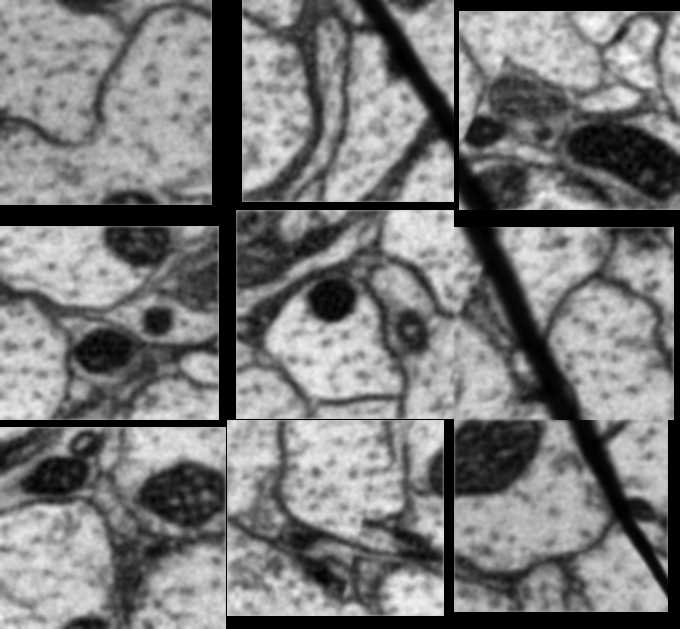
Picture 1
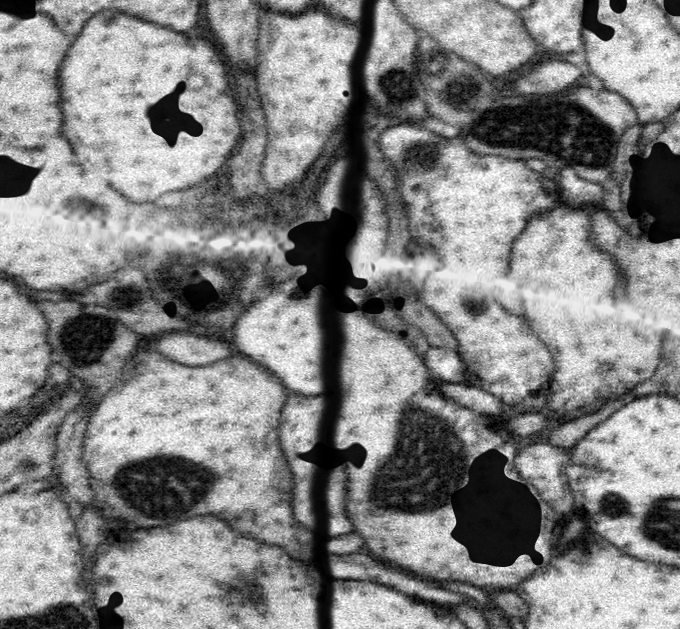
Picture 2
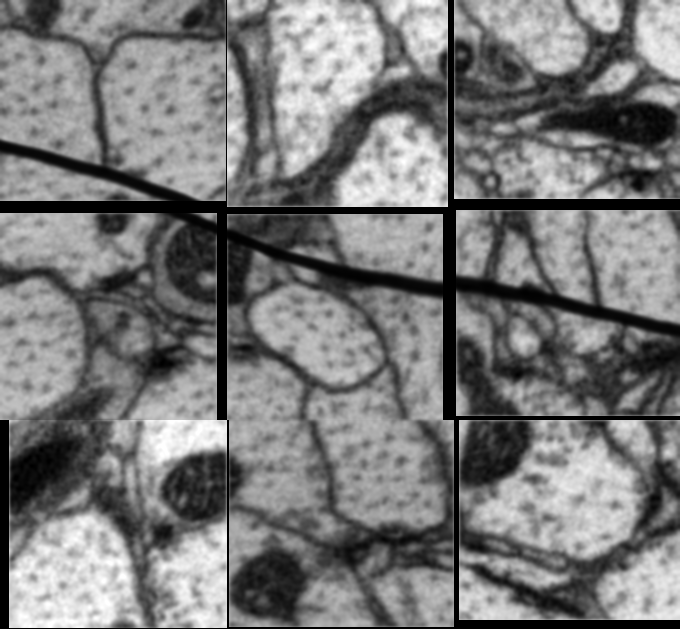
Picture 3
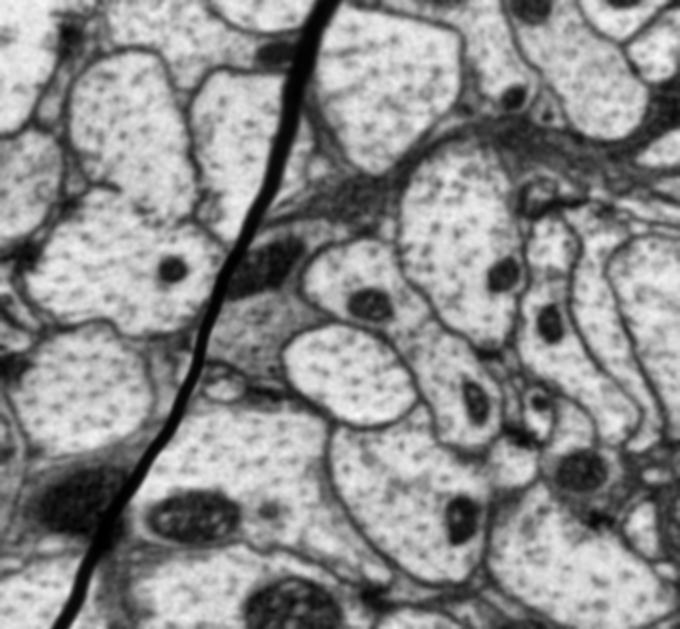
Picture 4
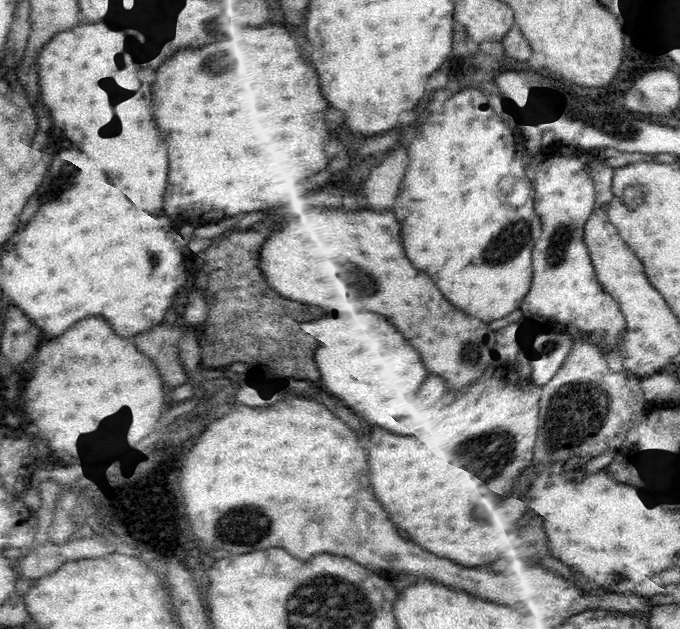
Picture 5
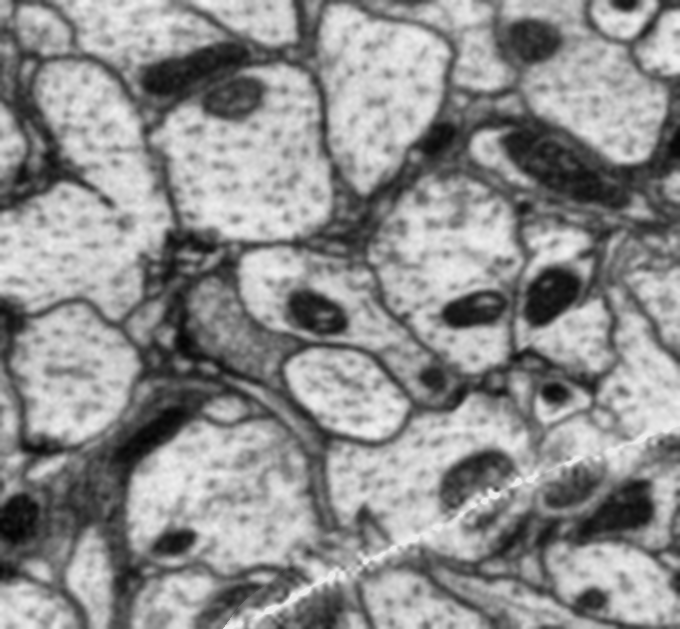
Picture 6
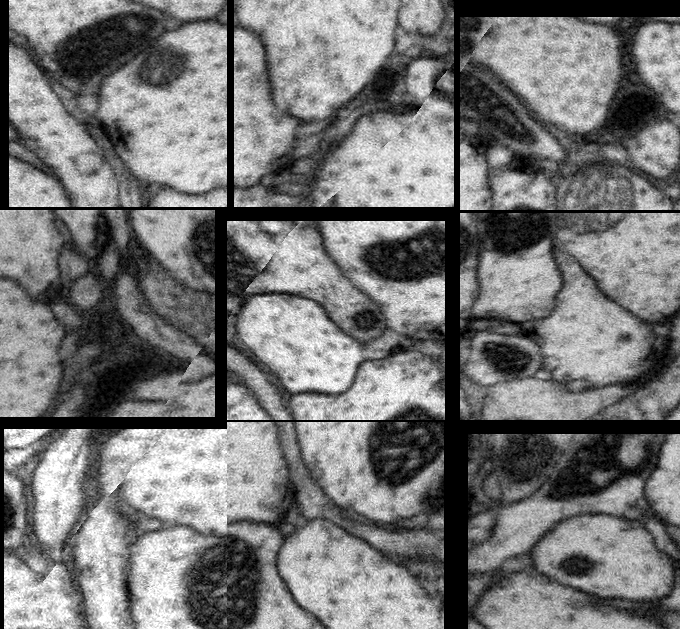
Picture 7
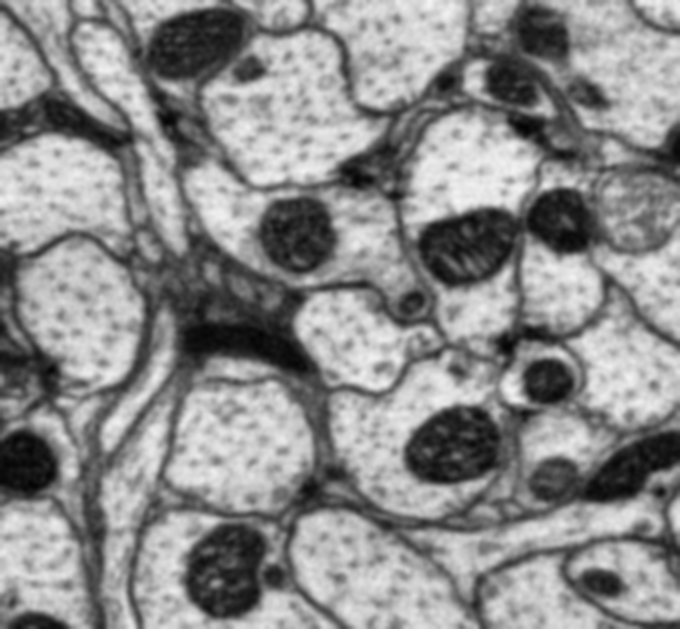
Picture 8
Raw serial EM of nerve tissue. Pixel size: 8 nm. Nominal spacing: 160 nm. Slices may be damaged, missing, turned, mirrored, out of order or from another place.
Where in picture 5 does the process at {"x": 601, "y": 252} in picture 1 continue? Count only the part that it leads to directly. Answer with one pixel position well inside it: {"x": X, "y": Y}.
{"x": 652, "y": 336}

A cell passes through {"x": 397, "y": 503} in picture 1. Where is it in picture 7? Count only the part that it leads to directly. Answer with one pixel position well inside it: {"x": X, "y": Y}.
{"x": 401, "y": 400}

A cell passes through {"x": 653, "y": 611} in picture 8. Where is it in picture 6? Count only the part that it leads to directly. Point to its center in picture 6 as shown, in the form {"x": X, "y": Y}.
{"x": 617, "y": 582}

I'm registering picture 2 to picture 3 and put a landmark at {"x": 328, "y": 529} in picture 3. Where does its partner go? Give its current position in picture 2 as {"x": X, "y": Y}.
{"x": 303, "y": 538}

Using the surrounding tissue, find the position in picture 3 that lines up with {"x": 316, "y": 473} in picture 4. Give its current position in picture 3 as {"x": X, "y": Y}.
{"x": 310, "y": 430}

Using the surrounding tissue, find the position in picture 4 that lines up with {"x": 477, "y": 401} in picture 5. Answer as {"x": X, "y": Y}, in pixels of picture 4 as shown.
{"x": 474, "y": 436}

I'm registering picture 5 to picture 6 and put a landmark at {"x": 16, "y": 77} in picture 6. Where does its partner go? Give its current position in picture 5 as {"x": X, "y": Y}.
{"x": 35, "y": 53}

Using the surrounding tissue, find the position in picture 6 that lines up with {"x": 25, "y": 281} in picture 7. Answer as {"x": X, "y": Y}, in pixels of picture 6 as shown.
{"x": 105, "y": 302}

